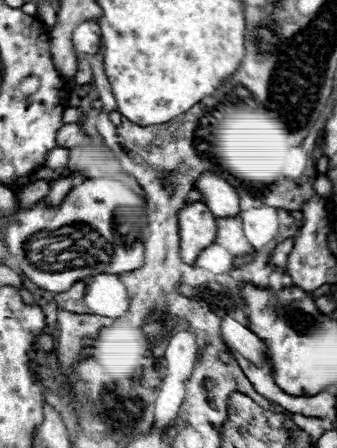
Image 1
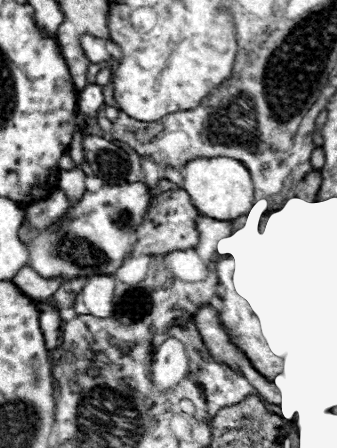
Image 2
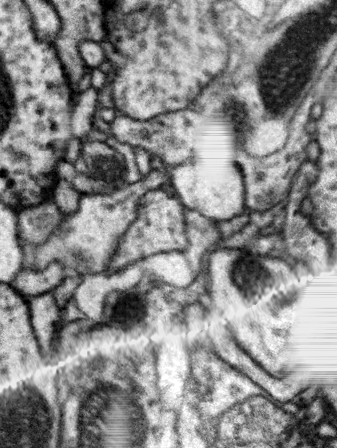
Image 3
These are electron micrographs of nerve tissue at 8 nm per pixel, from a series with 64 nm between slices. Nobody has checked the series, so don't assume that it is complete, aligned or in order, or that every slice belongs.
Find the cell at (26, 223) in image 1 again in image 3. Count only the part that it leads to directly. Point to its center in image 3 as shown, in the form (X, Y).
(88, 238)

